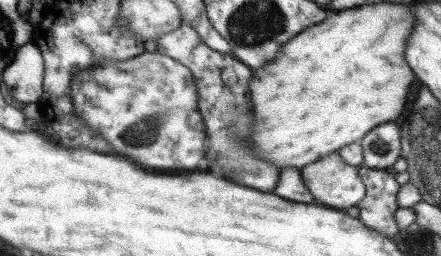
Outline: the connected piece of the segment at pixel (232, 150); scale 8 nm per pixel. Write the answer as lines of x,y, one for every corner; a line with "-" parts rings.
179,25
156,40
156,52
175,59
186,66
194,78
198,94
198,112
206,134
205,158
215,164
227,180
259,190
273,192
278,183
278,170
256,158
250,152
250,120
253,116
250,98
247,102
248,80
252,70
231,54
221,54
203,44
190,26

